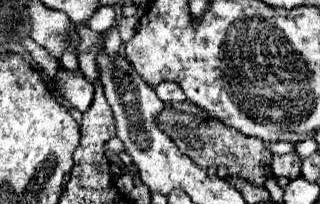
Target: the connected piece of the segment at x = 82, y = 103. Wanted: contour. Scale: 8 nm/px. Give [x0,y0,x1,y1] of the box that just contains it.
[54,69,94,111]

